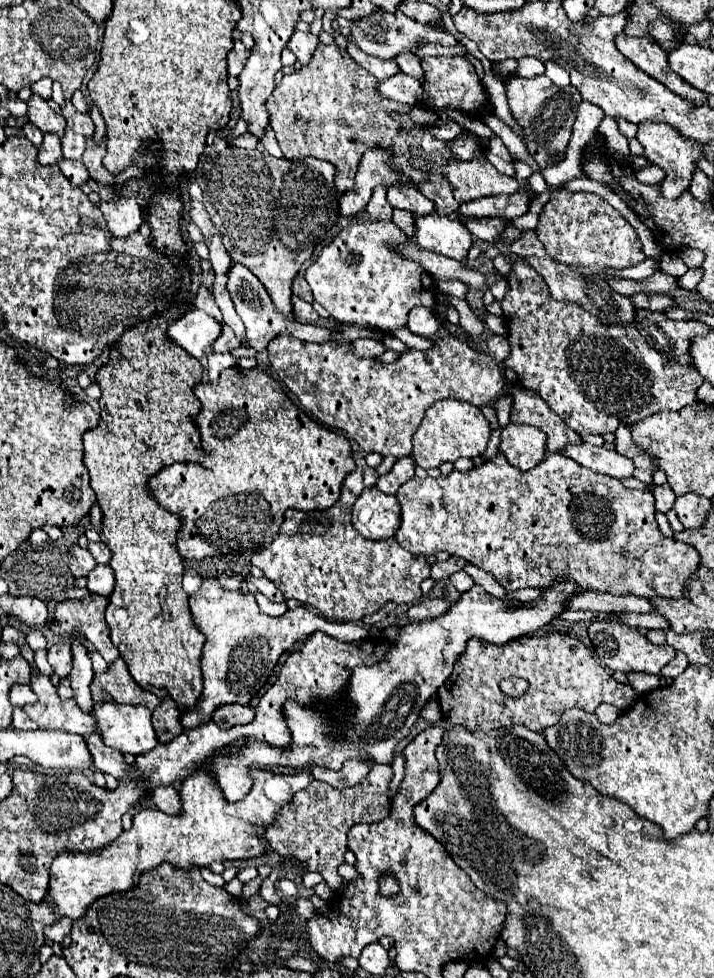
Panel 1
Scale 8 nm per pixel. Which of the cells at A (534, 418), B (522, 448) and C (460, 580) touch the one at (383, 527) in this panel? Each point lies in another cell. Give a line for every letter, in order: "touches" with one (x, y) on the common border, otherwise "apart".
A: touches (400, 514)
B: apart
C: apart

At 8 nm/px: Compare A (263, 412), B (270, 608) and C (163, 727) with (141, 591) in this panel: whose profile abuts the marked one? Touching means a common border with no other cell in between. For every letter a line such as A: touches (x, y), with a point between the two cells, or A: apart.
A: touches (167, 509)
B: apart
C: touches (175, 702)

